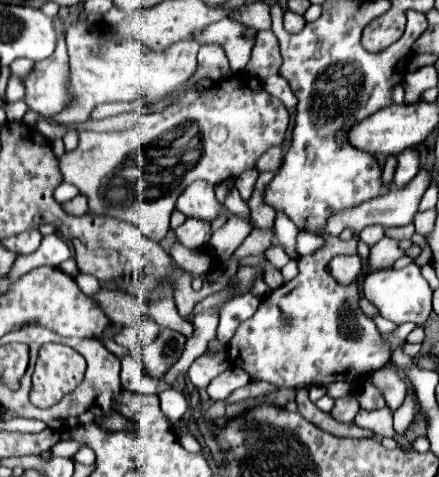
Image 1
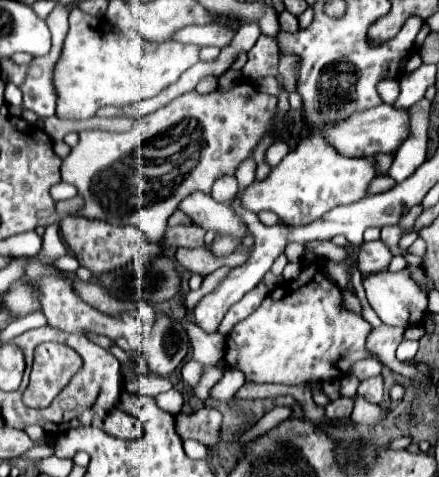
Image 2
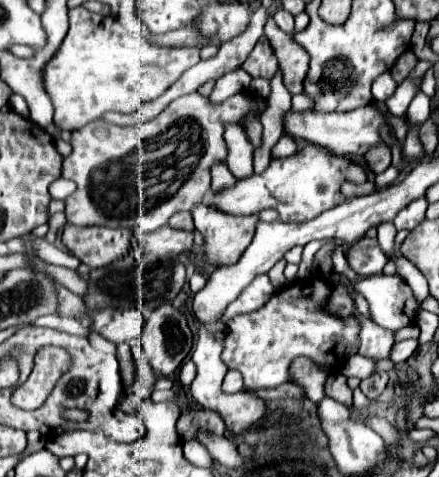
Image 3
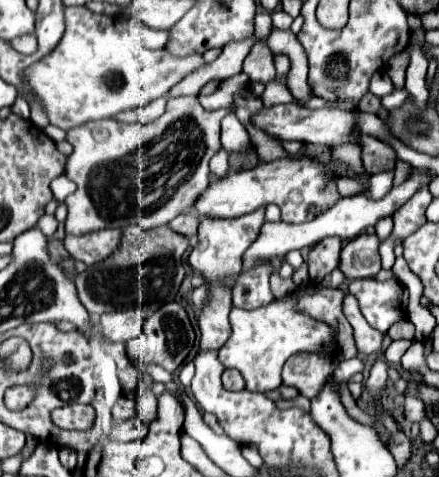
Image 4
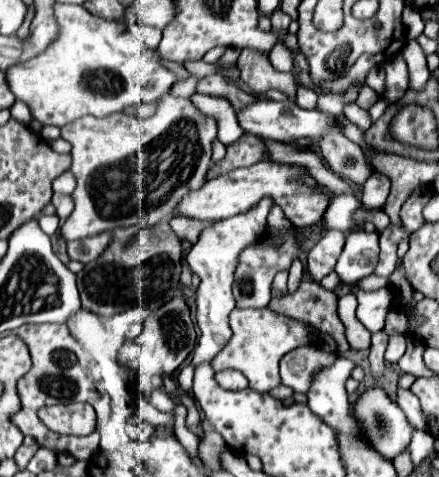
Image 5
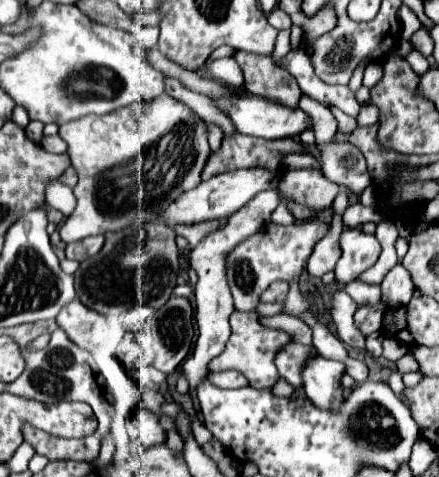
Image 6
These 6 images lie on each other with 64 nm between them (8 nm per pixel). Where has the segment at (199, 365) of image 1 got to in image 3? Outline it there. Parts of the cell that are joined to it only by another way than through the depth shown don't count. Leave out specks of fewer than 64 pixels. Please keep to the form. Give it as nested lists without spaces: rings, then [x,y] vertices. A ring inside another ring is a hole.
[[[192,360],[184,362],[184,366],[180,368],[180,382],[182,382],[184,386],[190,386],[190,382],[194,380],[194,376],[196,376],[196,366],[192,364]]]

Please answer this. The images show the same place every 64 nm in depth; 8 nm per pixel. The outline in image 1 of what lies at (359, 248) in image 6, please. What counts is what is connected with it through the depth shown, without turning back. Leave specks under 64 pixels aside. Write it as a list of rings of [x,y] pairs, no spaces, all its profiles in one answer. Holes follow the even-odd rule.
[[[382,238],[370,248],[368,256],[368,266],[370,270],[380,270],[380,268],[390,268],[400,256],[404,256],[404,250],[398,248],[398,242],[392,238]]]

